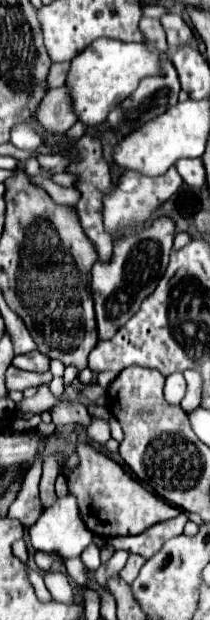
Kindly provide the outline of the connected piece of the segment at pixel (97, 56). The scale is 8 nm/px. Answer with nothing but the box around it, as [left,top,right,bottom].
[66,39,160,127]

